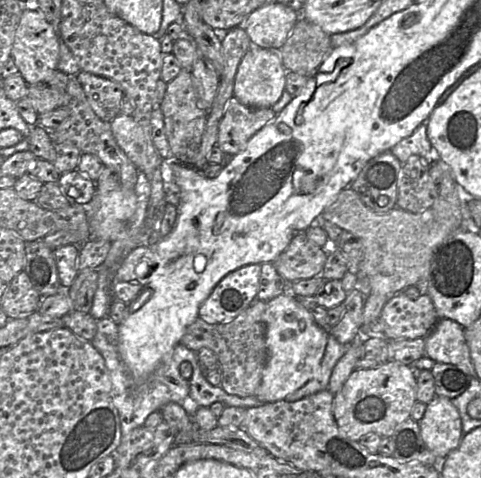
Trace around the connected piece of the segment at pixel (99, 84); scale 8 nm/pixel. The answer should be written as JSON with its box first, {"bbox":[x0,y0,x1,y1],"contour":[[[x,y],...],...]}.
{"bbox":[76,71,122,121],"contour":[[[79,71],[76,78],[82,85],[87,100],[95,114],[103,121],[111,121],[121,112],[122,86],[106,77]]]}

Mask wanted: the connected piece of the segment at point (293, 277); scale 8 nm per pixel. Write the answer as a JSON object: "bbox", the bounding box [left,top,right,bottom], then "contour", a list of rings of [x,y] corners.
{"bbox":[272,234,327,284],"contour":[[[296,234],[287,249],[272,261],[277,272],[288,284],[317,278],[323,271],[327,251],[318,247],[305,234]]]}

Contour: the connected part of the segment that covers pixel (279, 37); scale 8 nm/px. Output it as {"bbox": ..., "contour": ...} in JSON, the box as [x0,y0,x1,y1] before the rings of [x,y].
{"bbox":[244,2,299,50],"contour":[[[281,2],[265,4],[245,20],[244,29],[252,46],[279,50],[299,19],[299,13]]]}

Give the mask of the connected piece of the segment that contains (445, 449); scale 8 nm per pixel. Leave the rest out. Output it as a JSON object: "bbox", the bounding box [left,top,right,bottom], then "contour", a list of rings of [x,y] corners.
{"bbox":[419,395,464,459],"contour":[[[437,395],[427,403],[419,429],[425,446],[440,459],[455,450],[464,436],[459,412],[451,399]]]}

